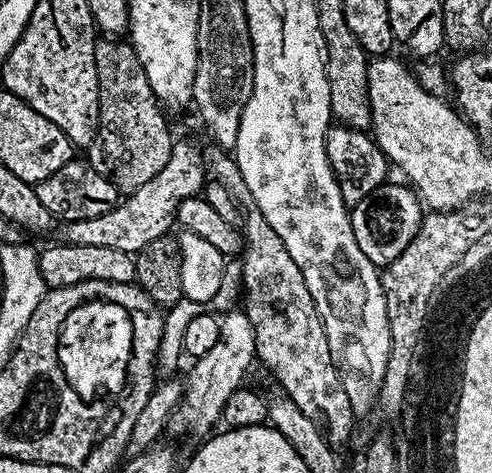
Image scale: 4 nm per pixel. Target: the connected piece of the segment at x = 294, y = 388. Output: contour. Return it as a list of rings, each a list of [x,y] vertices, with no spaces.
[[[217,152],[211,158],[211,174],[223,188],[227,188],[238,207],[243,211],[243,257],[241,262],[241,278],[245,281],[245,315],[255,328],[255,348],[257,358],[277,377],[284,393],[300,410],[312,412],[323,423],[324,433],[330,446],[340,448],[353,434],[355,415],[351,408],[351,400],[347,400],[347,392],[343,392],[343,384],[337,375],[335,364],[331,360],[331,348],[327,348],[327,332],[323,328],[323,320],[315,308],[315,300],[311,300],[311,292],[307,292],[307,280],[303,280],[303,272],[295,260],[291,260],[291,252],[283,244],[283,240],[275,233],[275,228],[267,224],[263,212],[253,204],[253,197],[243,180],[243,172],[239,172],[236,157],[225,152]]]

